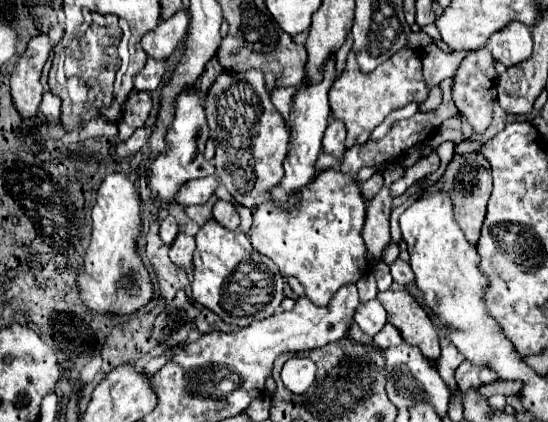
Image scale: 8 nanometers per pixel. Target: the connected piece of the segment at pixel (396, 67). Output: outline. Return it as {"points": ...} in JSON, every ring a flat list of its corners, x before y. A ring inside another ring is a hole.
{"points":[[406,46,398,54,394,54,390,60,380,64,374,72,364,74,364,72,360,72,360,66,356,64,356,56,350,50,346,68,330,90,332,116,344,120,344,124,348,128,346,146,364,144,370,138,372,130,378,124,382,124,394,110,400,110,410,102,422,104,428,98,428,86,426,86,424,74,422,74,422,58,424,58,422,48]]}

